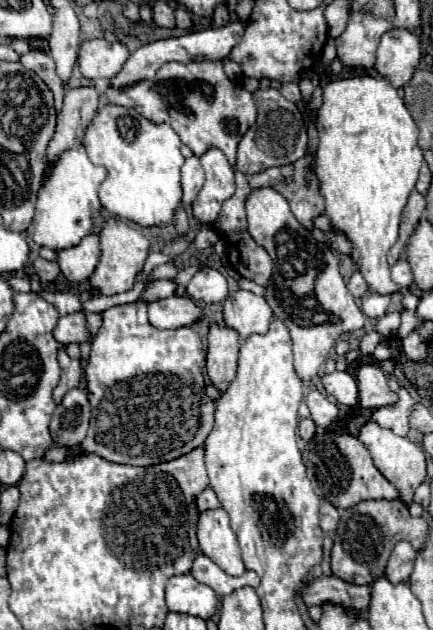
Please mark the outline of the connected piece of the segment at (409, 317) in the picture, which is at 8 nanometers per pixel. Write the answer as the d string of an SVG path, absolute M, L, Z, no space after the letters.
M403 311L401 313L401 325L399 325L399 331L397 331L397 337L399 339L405 339L413 329L415 329L415 325L417 325L417 315L415 315L415 311Z

